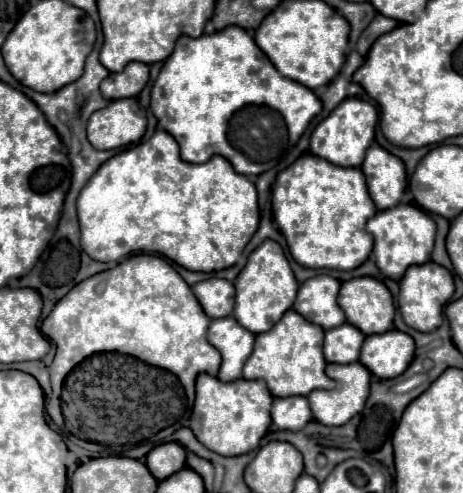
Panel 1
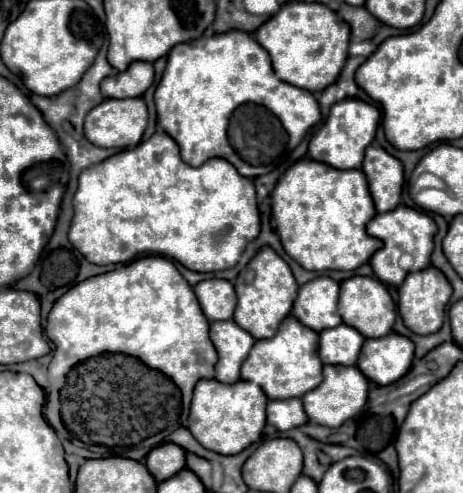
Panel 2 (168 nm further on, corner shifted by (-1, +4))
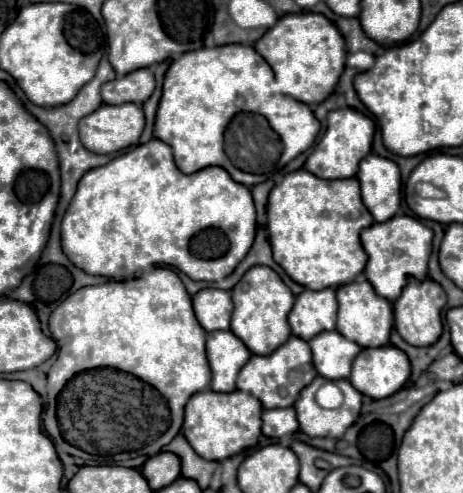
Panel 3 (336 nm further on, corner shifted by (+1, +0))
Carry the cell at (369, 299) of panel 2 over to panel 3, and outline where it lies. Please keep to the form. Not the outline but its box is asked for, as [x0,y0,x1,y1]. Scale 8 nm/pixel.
[337,282,393,348]

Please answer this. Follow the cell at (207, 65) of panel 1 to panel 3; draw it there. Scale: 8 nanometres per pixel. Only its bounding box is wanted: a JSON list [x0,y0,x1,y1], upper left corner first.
[155,44,319,188]

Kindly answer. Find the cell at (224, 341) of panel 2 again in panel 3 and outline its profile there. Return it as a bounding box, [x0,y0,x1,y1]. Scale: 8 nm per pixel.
[207,330,251,392]

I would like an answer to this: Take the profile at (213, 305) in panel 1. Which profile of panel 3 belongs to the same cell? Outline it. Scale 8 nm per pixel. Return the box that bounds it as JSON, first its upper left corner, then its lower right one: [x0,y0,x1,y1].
[193,288,233,332]

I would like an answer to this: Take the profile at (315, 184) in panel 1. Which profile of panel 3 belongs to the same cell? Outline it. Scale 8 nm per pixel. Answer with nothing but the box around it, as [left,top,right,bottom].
[267,168,373,290]

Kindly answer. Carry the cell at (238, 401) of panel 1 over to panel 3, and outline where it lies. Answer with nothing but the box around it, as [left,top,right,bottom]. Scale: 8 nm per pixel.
[181,390,261,460]

